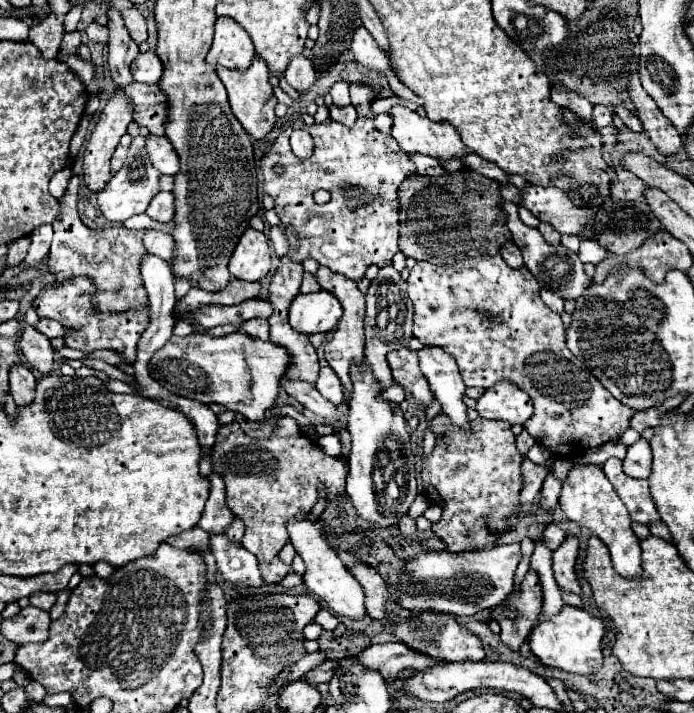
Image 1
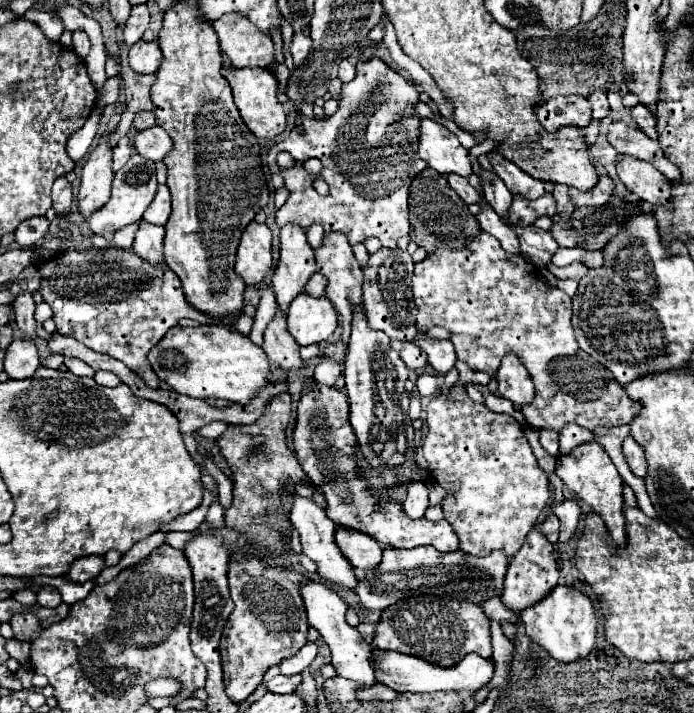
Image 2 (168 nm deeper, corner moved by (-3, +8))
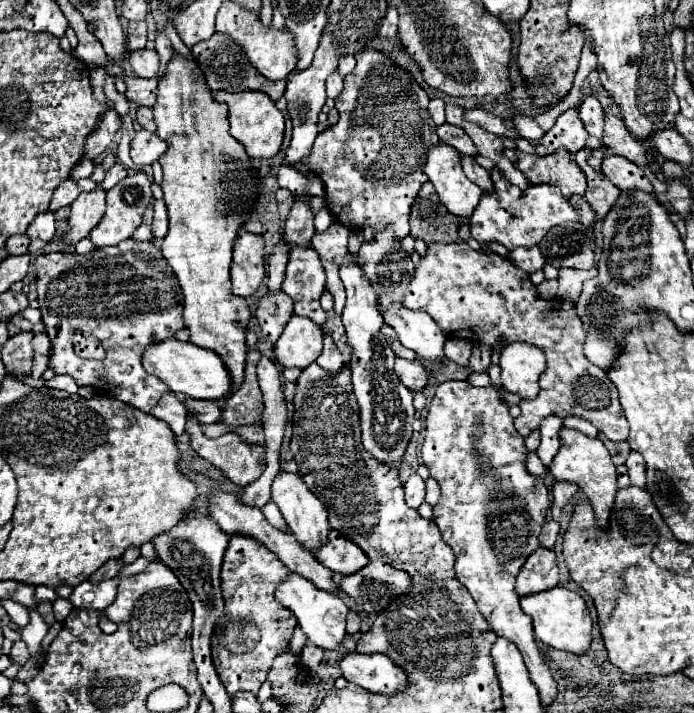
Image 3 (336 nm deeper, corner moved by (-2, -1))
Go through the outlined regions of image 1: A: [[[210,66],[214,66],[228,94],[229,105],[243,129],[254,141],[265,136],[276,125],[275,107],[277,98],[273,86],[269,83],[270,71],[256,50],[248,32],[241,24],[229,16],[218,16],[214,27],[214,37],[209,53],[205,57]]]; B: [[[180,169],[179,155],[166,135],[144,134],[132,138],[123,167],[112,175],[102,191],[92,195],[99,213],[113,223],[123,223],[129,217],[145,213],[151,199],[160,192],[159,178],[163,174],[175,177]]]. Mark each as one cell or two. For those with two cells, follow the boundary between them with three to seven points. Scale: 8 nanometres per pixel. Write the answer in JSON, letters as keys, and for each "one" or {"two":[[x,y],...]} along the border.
{"A":{"two":[[256,55],[242,70],[224,66],[215,67]]},"B":{"two":[[147,134],[145,148],[148,157],[161,174]]}}

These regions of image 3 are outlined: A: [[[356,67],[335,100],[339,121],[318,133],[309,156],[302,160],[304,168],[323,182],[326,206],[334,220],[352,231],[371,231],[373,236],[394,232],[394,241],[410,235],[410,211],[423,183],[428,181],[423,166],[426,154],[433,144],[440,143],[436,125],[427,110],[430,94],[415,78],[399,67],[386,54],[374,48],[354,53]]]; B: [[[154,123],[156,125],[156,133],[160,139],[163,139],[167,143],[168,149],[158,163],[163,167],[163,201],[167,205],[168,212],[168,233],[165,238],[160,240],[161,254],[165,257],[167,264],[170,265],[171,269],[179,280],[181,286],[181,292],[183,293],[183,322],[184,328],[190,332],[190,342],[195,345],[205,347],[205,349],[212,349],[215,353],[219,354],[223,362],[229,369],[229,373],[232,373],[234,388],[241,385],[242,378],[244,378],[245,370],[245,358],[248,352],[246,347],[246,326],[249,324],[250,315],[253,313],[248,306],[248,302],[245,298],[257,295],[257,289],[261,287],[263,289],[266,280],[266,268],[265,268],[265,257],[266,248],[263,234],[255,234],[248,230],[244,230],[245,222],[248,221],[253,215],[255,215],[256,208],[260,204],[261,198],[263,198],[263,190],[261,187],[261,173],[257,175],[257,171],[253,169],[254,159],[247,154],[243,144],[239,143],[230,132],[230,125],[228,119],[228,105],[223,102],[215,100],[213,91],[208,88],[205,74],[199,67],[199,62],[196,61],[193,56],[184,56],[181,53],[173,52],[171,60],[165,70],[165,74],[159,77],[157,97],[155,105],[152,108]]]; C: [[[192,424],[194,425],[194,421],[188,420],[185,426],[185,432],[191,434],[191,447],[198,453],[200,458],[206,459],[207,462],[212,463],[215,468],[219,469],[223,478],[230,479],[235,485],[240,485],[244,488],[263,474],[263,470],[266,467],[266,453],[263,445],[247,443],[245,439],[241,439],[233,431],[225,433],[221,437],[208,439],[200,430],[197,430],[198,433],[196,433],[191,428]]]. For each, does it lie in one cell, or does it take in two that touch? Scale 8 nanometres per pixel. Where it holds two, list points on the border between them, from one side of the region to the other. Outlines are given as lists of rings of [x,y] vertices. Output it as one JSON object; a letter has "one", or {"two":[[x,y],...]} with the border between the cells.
{"A":"one","B":{"two":[[243,230],[236,235],[233,243],[229,278],[232,292],[246,297]]},"C":"one"}

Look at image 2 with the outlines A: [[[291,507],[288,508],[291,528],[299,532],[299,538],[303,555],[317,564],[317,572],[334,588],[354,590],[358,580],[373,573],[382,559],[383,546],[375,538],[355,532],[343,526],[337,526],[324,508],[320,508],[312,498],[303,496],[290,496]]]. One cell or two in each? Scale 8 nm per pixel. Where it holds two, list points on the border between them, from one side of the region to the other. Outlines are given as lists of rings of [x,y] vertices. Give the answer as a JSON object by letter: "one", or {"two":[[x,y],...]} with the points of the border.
{"A":{"two":[[337,526],[334,530],[335,543],[358,579]]}}

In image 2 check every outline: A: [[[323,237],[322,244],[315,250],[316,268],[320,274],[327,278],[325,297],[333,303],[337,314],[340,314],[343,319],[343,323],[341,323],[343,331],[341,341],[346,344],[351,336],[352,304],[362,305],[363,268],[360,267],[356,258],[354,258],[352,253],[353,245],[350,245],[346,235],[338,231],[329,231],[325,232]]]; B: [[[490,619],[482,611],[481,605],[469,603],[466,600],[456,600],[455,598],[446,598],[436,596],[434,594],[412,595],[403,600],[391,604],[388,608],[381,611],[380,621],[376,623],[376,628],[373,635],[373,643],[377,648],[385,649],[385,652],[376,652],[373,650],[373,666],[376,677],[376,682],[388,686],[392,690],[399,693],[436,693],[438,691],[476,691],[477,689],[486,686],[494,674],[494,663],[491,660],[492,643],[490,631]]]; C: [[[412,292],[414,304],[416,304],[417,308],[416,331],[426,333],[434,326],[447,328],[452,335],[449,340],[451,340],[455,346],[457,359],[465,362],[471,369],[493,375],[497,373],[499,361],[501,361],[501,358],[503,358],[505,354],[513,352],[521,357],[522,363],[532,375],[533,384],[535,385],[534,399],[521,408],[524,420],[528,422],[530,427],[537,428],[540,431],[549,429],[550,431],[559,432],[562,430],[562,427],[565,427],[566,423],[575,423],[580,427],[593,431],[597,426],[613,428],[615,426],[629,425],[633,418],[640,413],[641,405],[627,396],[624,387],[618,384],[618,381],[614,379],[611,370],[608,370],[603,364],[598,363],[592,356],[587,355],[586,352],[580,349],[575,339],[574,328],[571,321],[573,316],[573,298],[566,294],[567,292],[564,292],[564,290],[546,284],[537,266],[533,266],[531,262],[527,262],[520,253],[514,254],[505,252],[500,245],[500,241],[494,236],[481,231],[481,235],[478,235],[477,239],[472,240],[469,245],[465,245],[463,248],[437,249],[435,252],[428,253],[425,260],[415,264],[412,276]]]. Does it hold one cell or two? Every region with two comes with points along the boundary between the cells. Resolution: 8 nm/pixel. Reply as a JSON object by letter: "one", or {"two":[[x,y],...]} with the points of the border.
{"A":"one","B":{"two":[[385,649],[415,655],[429,663],[449,667],[470,652],[490,659]]},"C":"one"}

